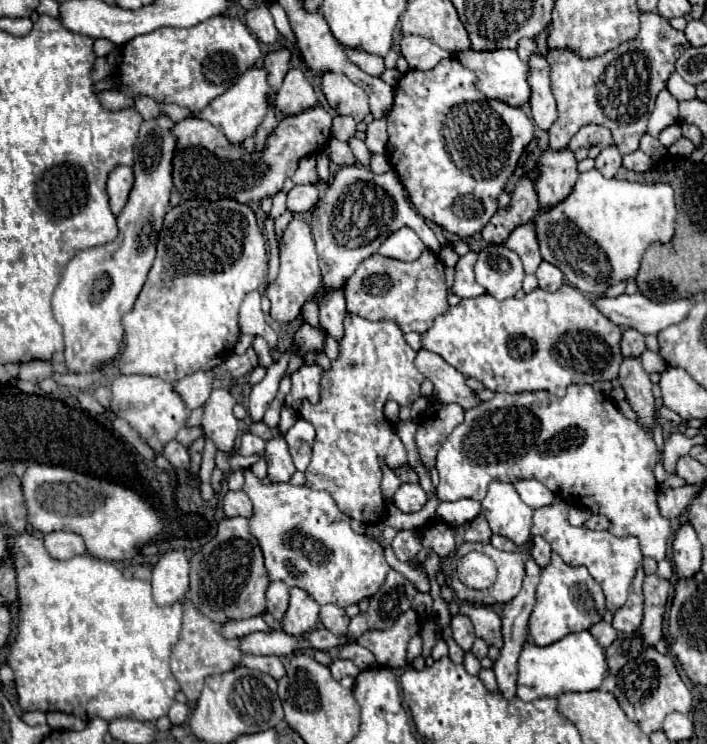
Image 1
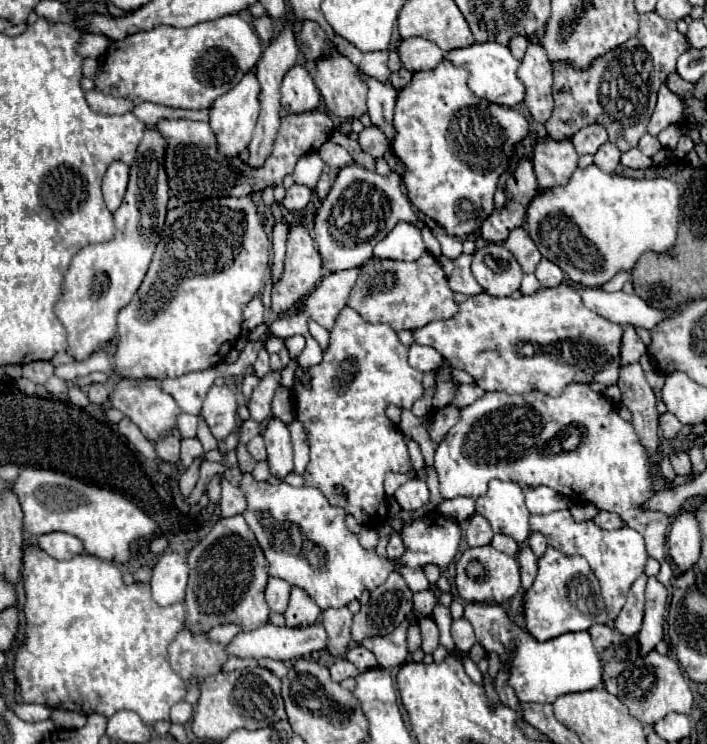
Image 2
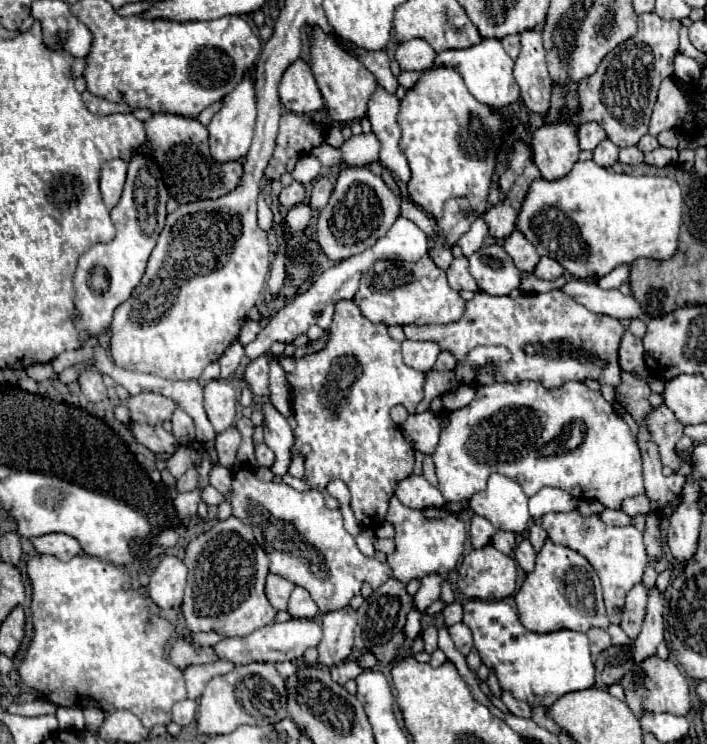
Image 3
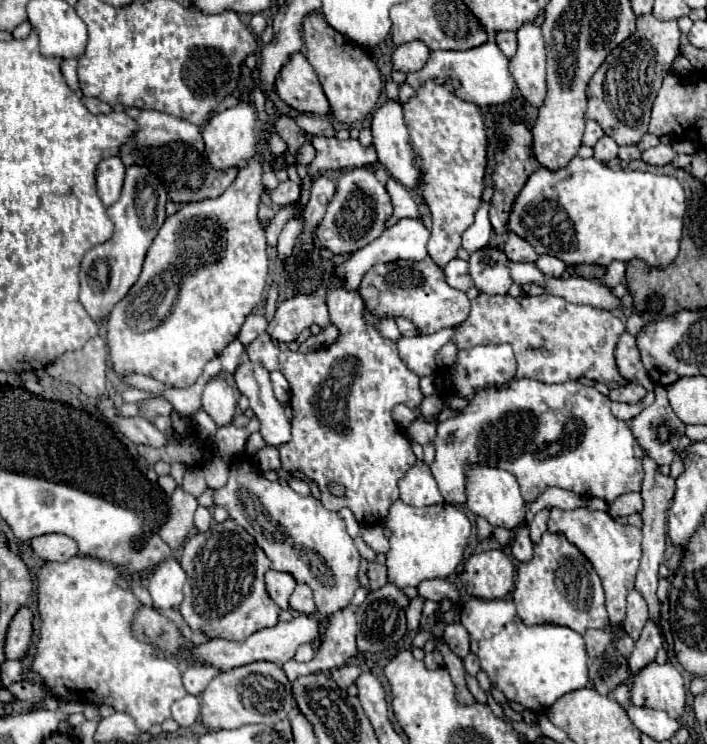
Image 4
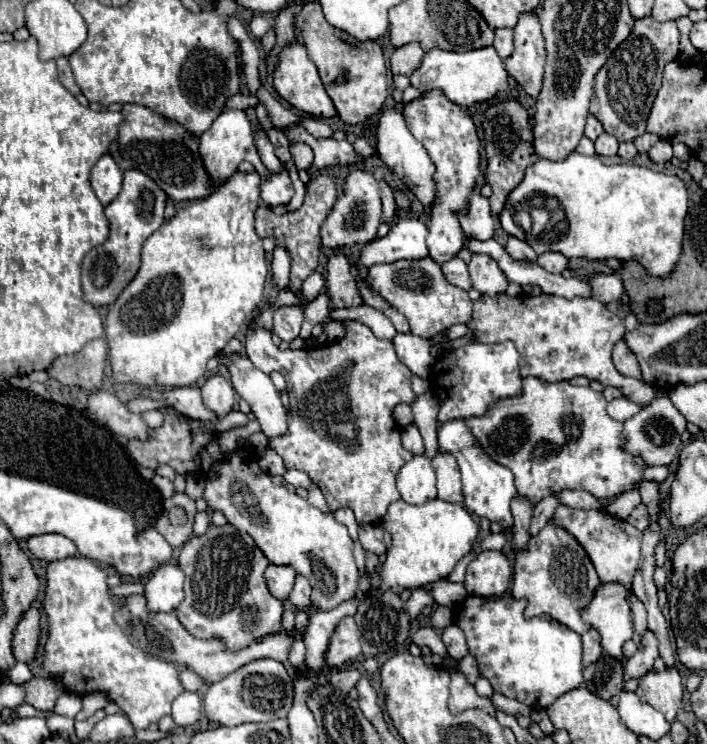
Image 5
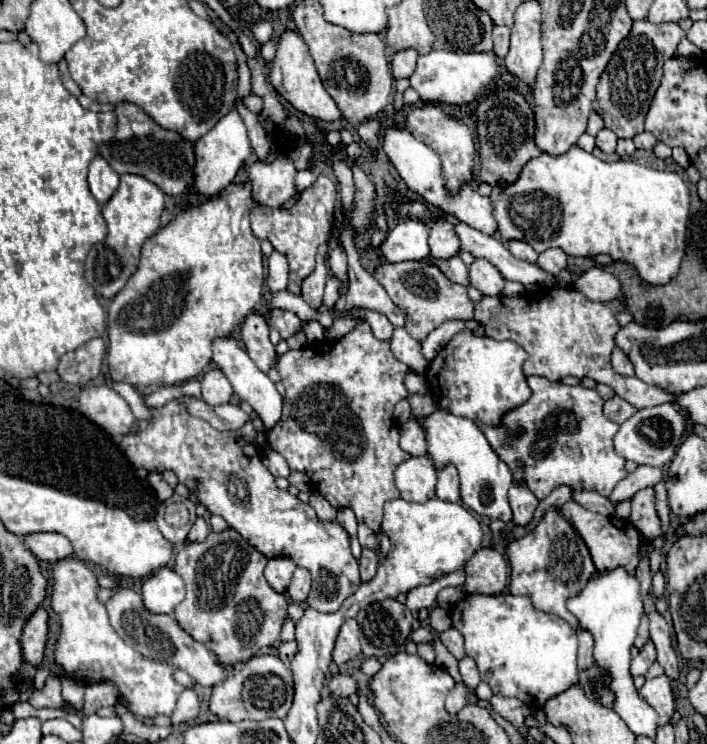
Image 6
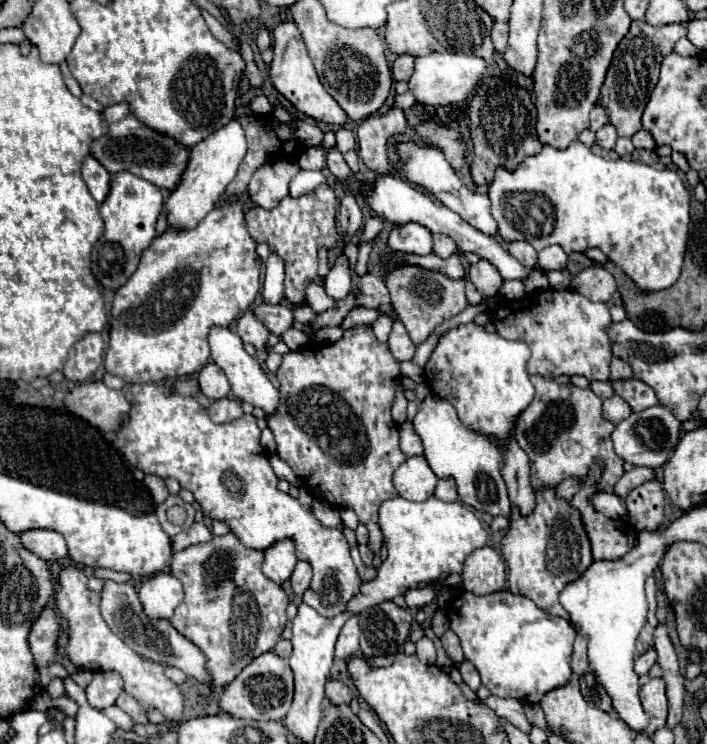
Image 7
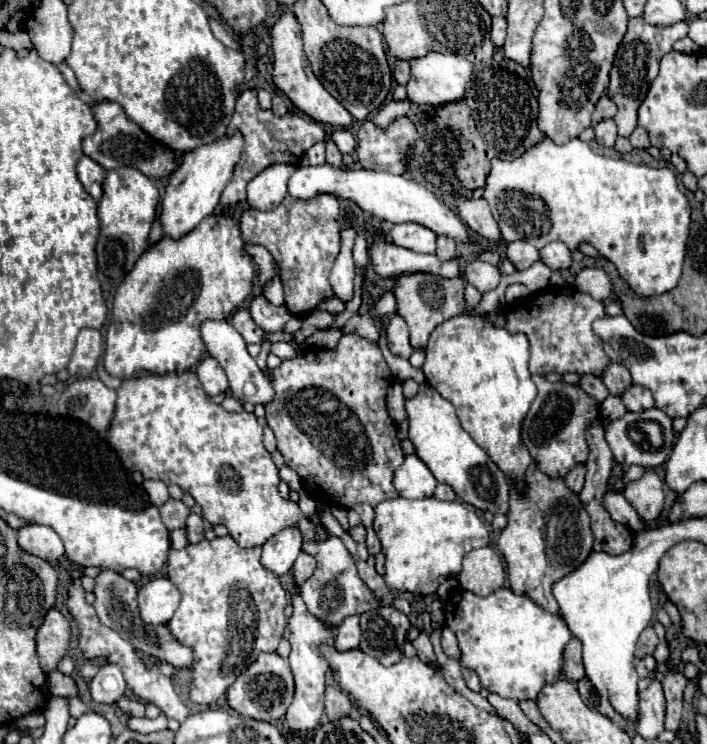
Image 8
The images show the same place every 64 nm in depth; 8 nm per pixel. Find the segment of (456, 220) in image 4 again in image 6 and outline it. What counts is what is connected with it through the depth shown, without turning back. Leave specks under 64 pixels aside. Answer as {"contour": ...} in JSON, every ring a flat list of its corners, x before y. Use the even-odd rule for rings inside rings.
{"contour":[[426,102,422,106,412,106,406,114,406,128,416,136,416,140,424,142,428,148,432,148,440,160,442,160,442,178,446,184,446,190,450,194,460,192,464,184,472,180,472,170,474,170,474,136,472,130,458,118,448,116,436,102],[442,214,430,226,428,242,430,242,430,256,438,260,448,260,456,256,460,250,460,238,456,236,454,224,446,220]]}

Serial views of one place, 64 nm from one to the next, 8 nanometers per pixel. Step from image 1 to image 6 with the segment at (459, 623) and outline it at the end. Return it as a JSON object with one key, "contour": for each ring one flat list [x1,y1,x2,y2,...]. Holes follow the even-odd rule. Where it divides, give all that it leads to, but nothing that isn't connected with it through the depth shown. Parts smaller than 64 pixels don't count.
{"contour":[[448,628,446,632,440,634,440,640,442,644,454,654,456,660,462,660,466,656,466,650,464,650,464,638,462,634,456,630,456,628]]}

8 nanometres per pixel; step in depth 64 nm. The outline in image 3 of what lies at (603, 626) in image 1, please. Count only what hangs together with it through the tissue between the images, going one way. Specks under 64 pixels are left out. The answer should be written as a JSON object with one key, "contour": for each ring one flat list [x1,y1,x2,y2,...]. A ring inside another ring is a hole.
{"contour":[[590,628,588,632,588,638,590,638,590,646,592,646,592,654,594,658,606,650,610,646,610,634,604,630,604,628]]}

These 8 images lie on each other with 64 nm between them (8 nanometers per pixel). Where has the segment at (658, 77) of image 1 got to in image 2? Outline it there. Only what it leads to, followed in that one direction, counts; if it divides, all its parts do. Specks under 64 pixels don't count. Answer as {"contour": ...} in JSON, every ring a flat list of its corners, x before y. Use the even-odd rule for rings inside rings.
{"contour":[[648,12,640,14,640,32,634,38,596,58,588,68,580,70,572,62,552,64,554,110,546,124,548,136,564,142,588,124,602,124,608,130,610,142,614,142,620,152,636,148,638,140,646,134,660,86,668,74,676,70,676,60,686,48,688,40,676,30,676,22]]}

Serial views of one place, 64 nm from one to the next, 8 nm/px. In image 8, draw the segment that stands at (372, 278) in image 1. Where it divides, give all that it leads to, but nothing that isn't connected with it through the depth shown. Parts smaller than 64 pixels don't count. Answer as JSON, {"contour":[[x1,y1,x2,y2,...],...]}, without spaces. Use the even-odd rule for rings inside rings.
{"contour":[[412,272,412,274,402,274,396,278,394,288,392,288,394,296,396,296,396,312,398,316,402,316,410,328,410,344,414,348,424,348,428,344,428,338,432,334,432,330,462,314,466,310,464,304,464,280,458,278,442,278,436,274,426,274,426,272]]}

